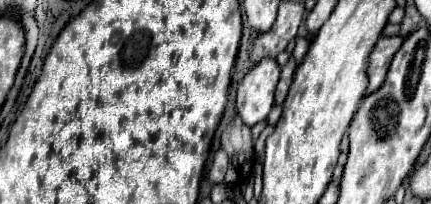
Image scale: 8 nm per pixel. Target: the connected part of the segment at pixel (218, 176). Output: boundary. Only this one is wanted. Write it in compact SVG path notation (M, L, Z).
M220 149L220 151L216 153L216 157L214 157L210 169L208 169L208 181L210 181L212 185L224 183L224 175L226 175L228 165L230 165L230 159L228 159L228 155Z

